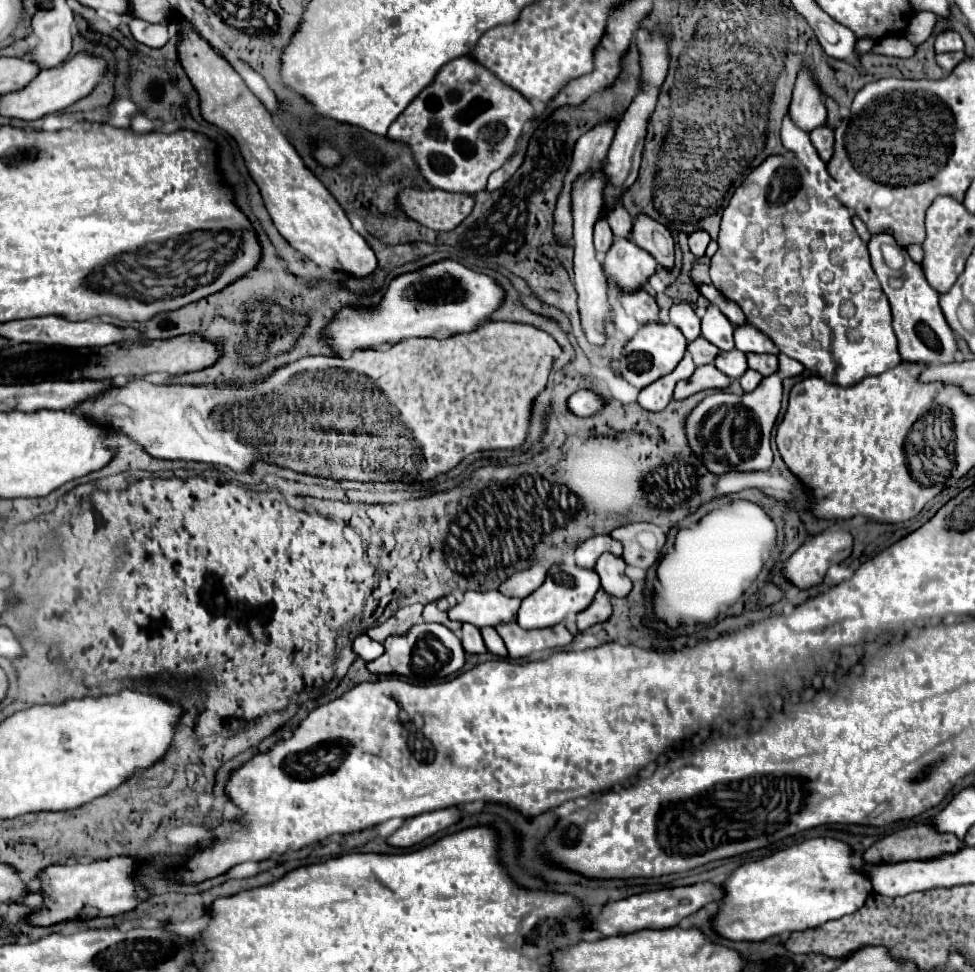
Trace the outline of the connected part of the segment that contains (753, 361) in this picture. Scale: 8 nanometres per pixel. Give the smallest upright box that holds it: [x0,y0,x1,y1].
[747,353,777,377]

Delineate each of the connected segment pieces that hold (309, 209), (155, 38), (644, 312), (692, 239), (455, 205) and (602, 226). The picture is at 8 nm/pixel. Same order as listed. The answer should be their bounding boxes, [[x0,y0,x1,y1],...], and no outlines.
[[179,19,377,277],[129,21,169,47],[617,289,659,325],[689,229,711,257],[399,189,473,231],[593,217,613,255]]

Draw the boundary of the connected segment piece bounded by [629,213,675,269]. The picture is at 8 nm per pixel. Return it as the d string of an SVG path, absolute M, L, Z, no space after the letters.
M641 213L641 217L635 217L633 221L633 239L635 245L639 245L641 249L649 251L659 265L671 269L673 267L673 237L667 231L665 225L653 221L651 217L645 217L645 213Z

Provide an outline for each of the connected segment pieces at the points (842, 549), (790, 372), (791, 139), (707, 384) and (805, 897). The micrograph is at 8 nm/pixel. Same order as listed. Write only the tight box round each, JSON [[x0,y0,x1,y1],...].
[[783,529,853,587],[779,353,805,377],[781,113,827,173],[675,365,731,401],[715,837,873,941]]

